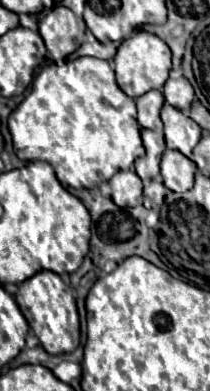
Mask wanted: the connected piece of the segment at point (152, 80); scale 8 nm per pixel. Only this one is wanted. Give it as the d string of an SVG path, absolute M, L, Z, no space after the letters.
M139 30L139 32L135 32L135 36L123 40L123 44L119 46L119 50L115 54L117 84L131 98L143 96L149 90L161 90L169 78L169 70L171 70L169 46L159 36L143 32L143 30Z

